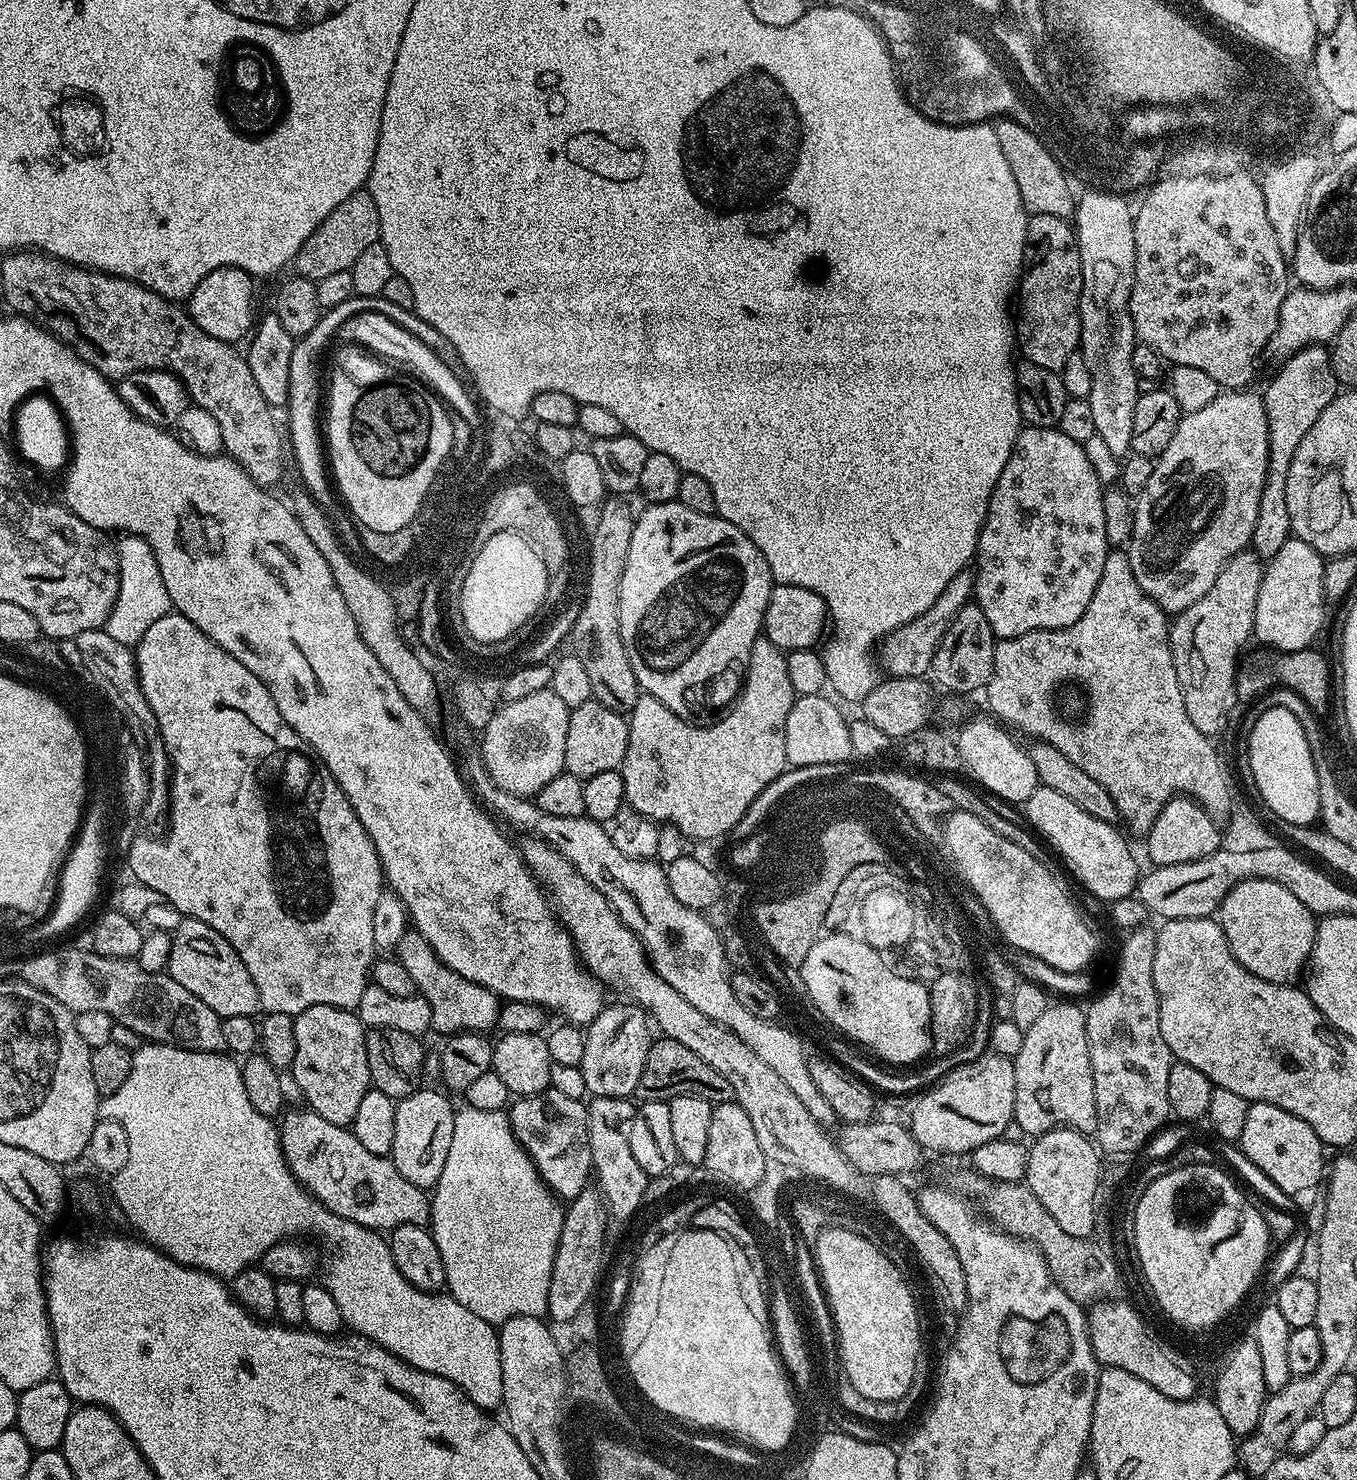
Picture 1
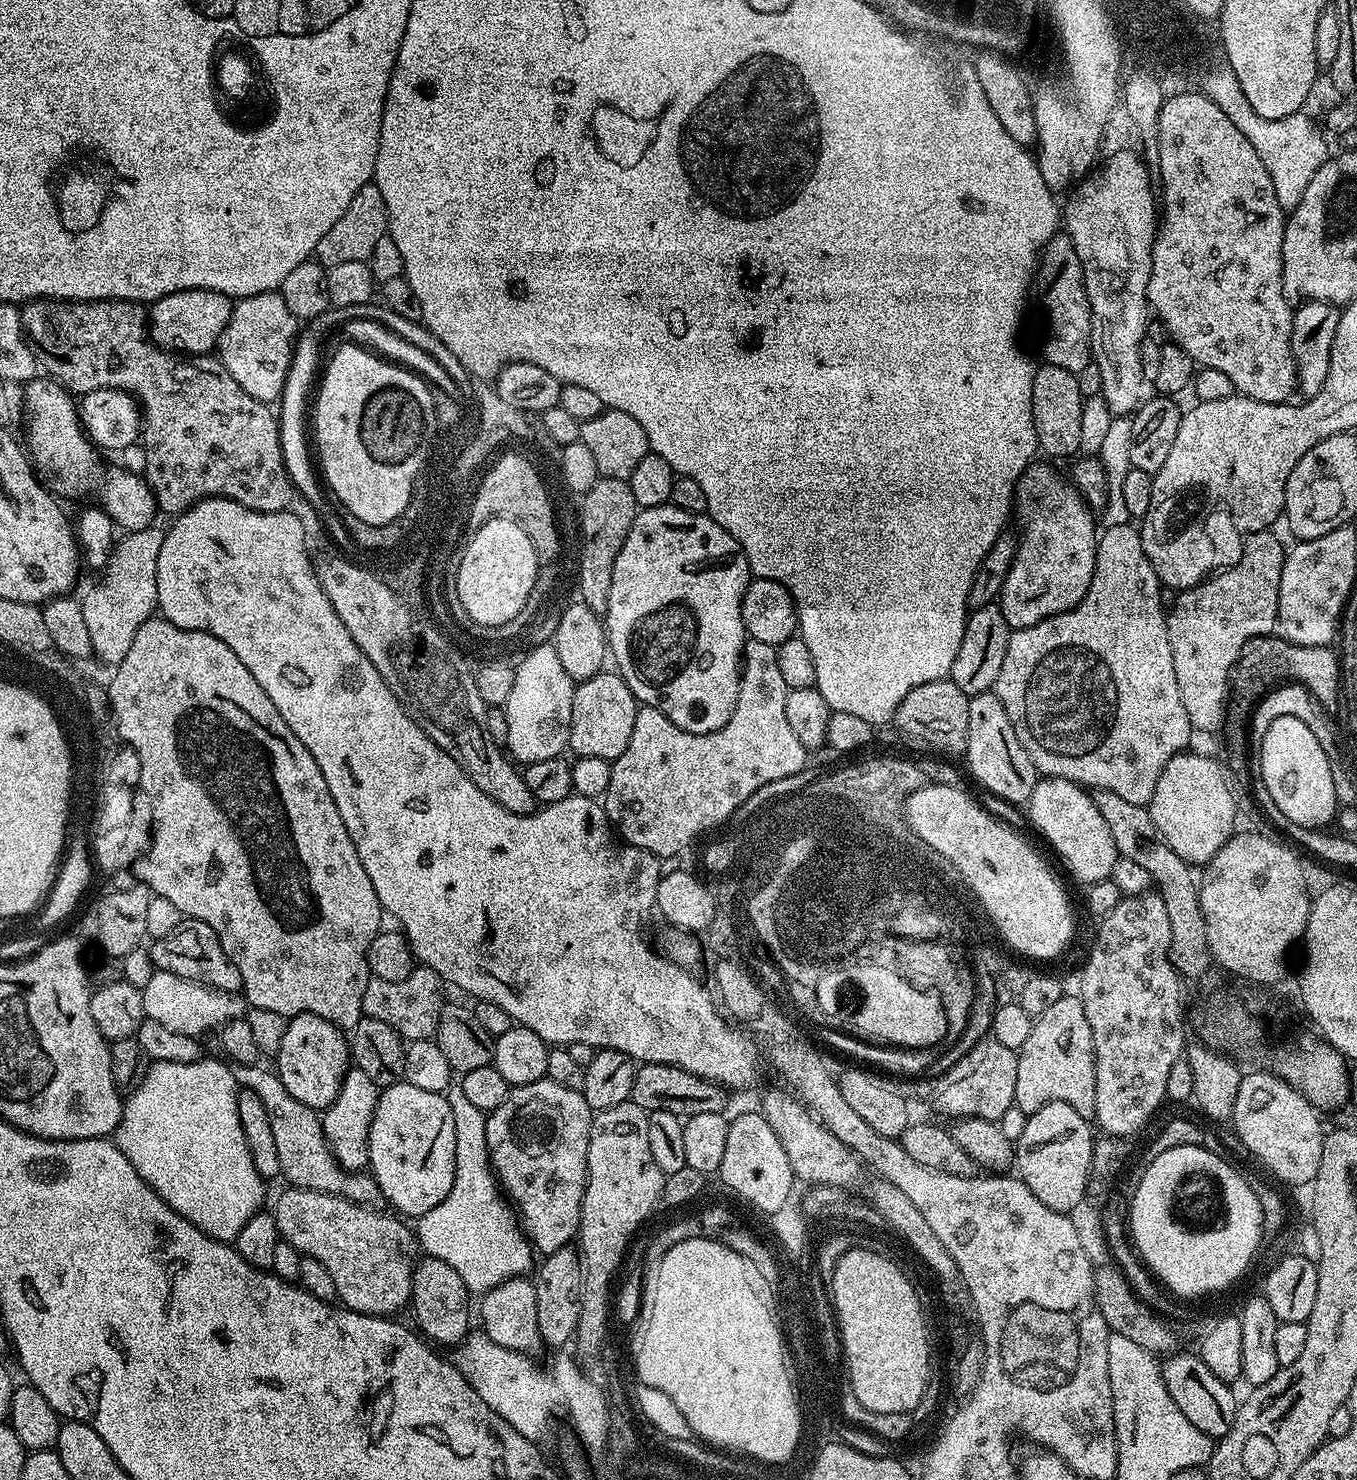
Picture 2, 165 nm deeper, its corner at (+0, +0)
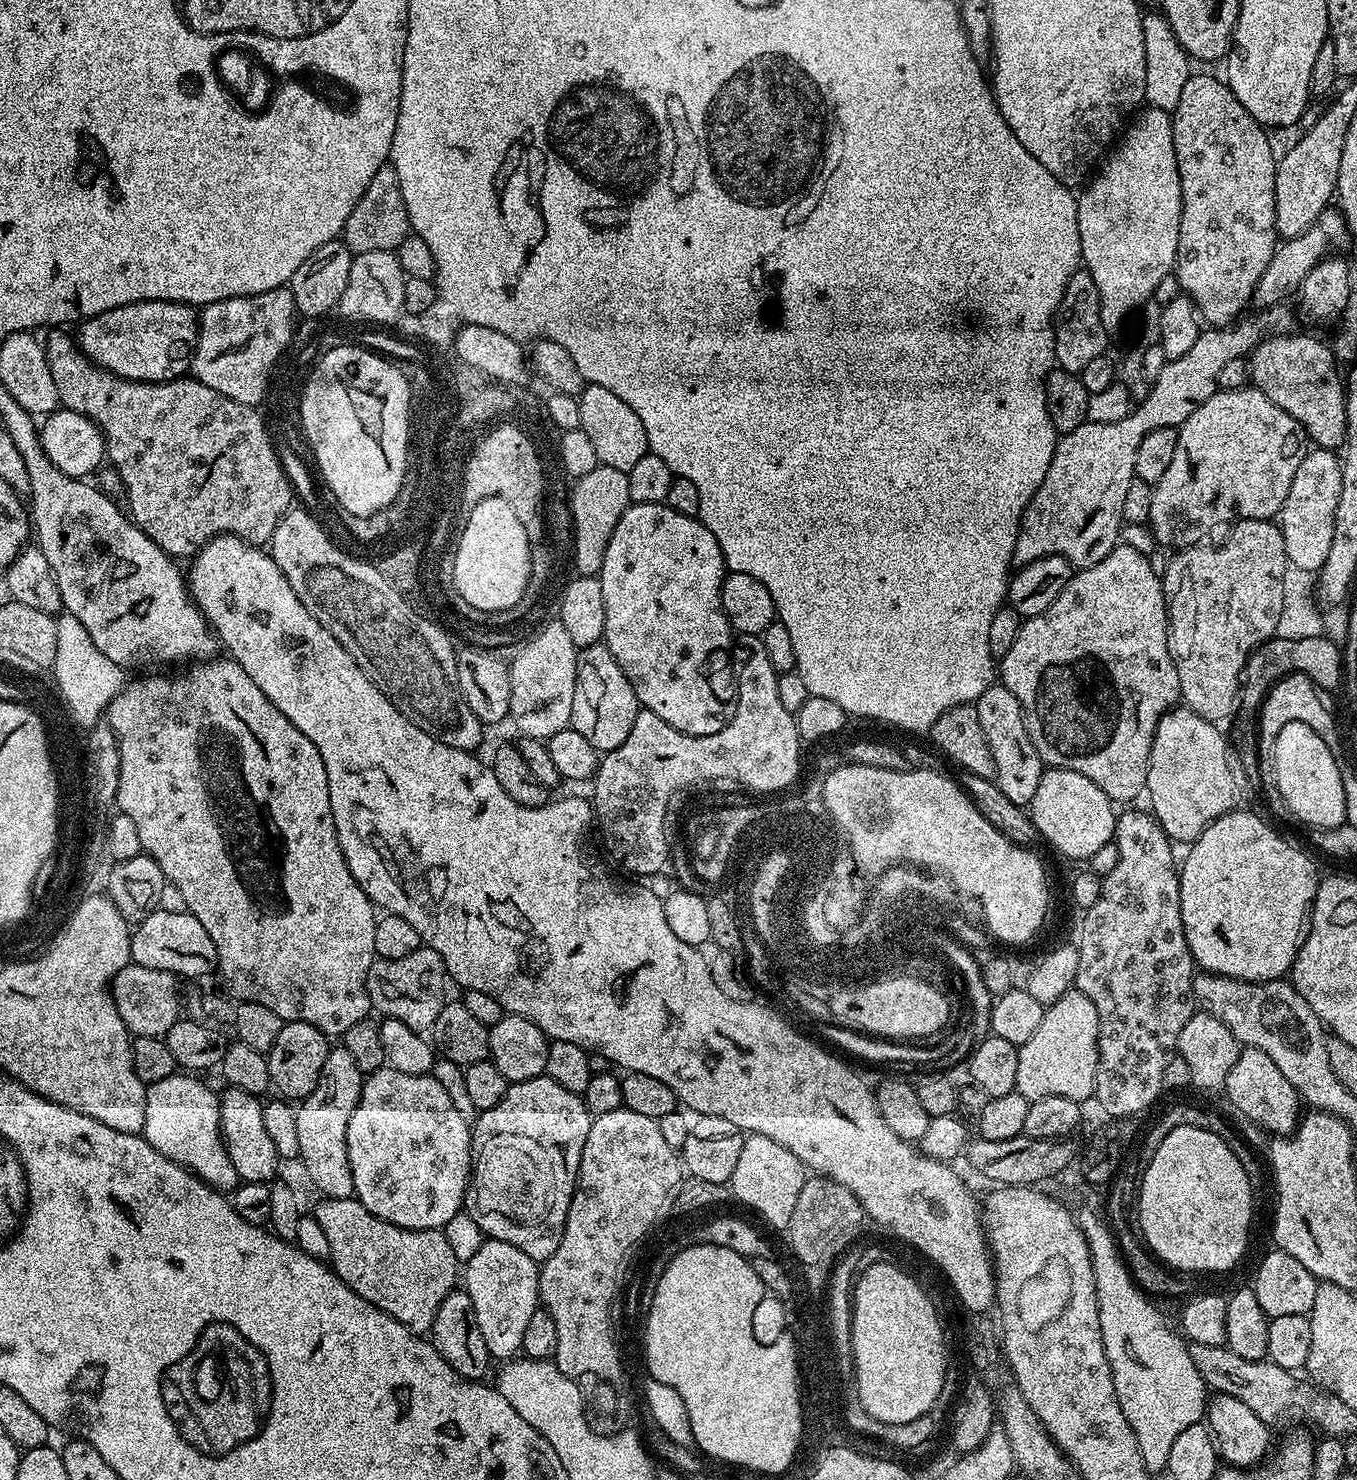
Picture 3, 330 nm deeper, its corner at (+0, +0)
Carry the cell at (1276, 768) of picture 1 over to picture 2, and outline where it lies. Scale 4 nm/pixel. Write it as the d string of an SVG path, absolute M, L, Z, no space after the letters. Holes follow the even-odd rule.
M1279 716L1270 722L1266 738L1262 738L1262 770L1258 775L1262 782L1266 782L1266 790L1270 790L1274 806L1278 806L1278 810L1282 810L1290 822L1324 830L1331 820L1333 823L1337 819L1338 805L1332 766L1319 744L1317 729L1310 725L1308 720L1297 716Z

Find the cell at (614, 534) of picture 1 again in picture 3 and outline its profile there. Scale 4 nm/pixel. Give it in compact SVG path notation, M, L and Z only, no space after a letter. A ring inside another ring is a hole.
M597 464L590 474L586 474L576 482L572 500L575 503L574 522L572 528L573 548L571 563L581 576L599 577L602 558L606 558L606 546L610 542L610 534L614 534L614 526L618 526L618 518L622 518L630 503L630 486L628 473L614 470L614 466Z

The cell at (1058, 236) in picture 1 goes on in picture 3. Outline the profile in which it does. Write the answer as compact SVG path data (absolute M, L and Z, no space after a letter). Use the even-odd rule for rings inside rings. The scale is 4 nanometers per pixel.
M1077 270L1066 282L1066 290L1062 294L1062 302L1054 317L1056 330L1056 364L1062 370L1079 374L1086 370L1086 365L1094 358L1105 355L1108 349L1108 336L1110 329L1104 325L1098 286L1094 286L1094 278L1086 270Z

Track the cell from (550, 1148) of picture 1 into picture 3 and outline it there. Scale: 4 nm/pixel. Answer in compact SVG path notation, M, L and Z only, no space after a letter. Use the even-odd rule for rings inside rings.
M547 1074L536 1076L532 1080L518 1080L509 1083L506 1094L498 1106L479 1113L471 1125L472 1130L472 1175L468 1177L468 1192L464 1196L463 1211L468 1217L480 1227L481 1233L489 1240L498 1242L510 1242L510 1246L518 1246L522 1254L530 1254L530 1258L537 1262L543 1262L558 1250L558 1242L564 1237L566 1218L570 1210L572 1196L576 1193L576 1182L580 1175L580 1159L582 1158L582 1146L586 1146L586 1134L590 1134L590 1126L593 1122L593 1115L584 1104L583 1095L566 1090L558 1086Z

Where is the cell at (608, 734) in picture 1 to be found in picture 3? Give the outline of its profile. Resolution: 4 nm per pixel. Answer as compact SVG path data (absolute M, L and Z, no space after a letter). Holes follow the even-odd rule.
M591 644L577 651L570 726L578 730L578 734L590 742L590 746L594 746L601 754L622 746L634 727L634 718L638 718L641 710L640 699L634 694L634 686L630 686L626 674L622 674L622 666L618 666L607 644Z

